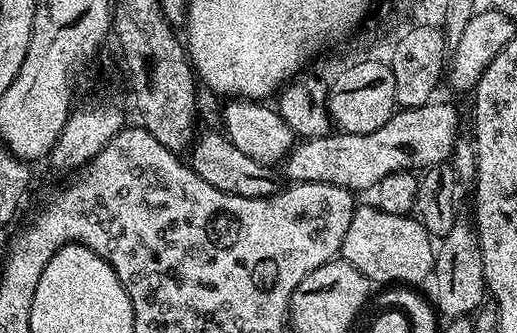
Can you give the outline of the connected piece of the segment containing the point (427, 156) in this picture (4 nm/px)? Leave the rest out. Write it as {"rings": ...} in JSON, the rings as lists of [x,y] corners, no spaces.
{"rings":[[[431,101],[424,106],[412,106],[399,109],[384,124],[384,128],[376,128],[376,132],[367,134],[344,134],[341,132],[332,132],[328,136],[319,138],[304,138],[295,141],[295,144],[286,154],[281,163],[281,173],[290,177],[291,183],[295,182],[323,182],[324,184],[336,184],[344,186],[351,192],[369,192],[376,183],[388,176],[401,170],[413,171],[414,166],[425,168],[427,166],[436,166],[439,162],[445,162],[451,157],[454,151],[454,143],[460,135],[458,129],[458,110],[454,106],[449,106],[446,102]]]}

